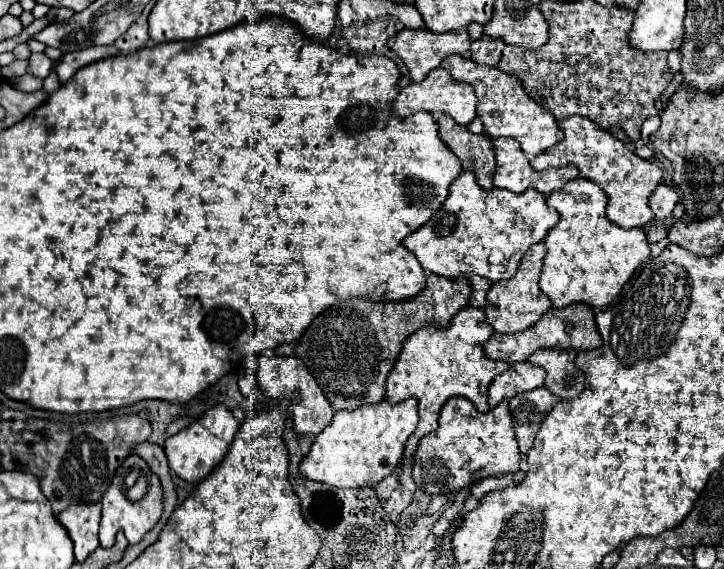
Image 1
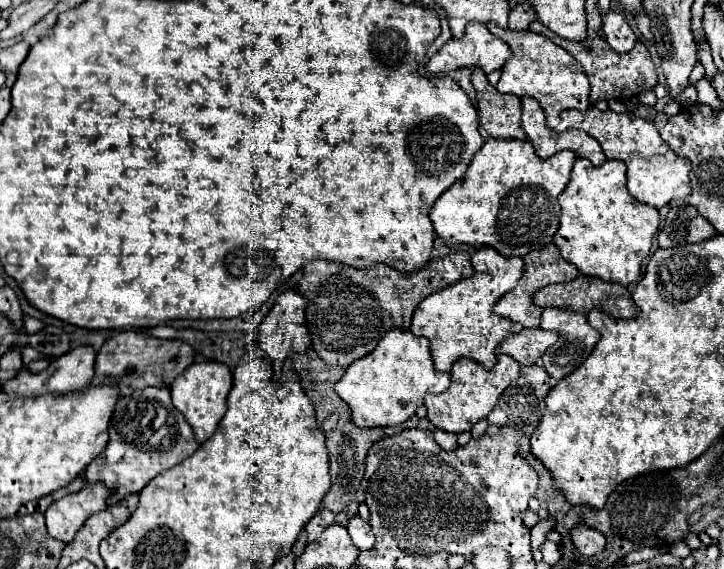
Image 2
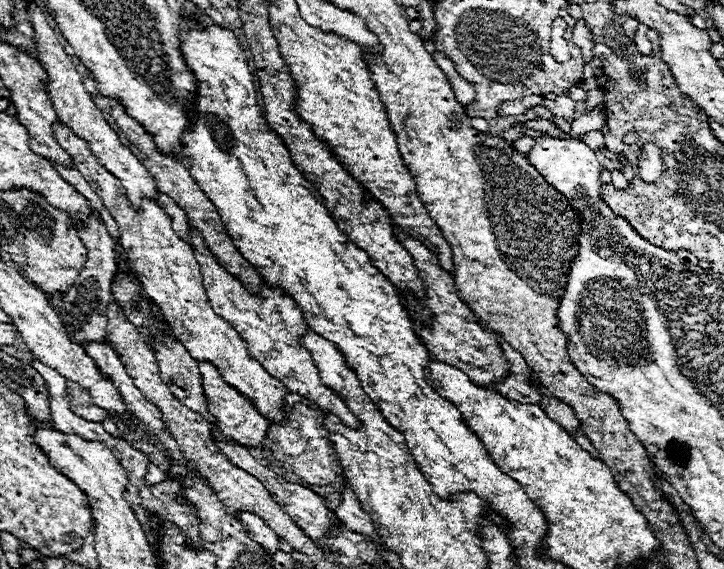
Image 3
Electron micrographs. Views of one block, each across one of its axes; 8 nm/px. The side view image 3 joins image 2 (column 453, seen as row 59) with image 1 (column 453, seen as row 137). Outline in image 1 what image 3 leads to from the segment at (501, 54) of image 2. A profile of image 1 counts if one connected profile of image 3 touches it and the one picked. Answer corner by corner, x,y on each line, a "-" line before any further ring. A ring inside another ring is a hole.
436,68
420,84
412,82
410,86
402,88
392,110
394,110
394,116
398,116
398,118
412,116
420,110
426,110
432,114
444,112
444,114
450,114
460,126
468,126
476,116
476,106
478,106
478,98
476,98
476,92
472,90
472,86
468,86
464,82
456,82
444,68

